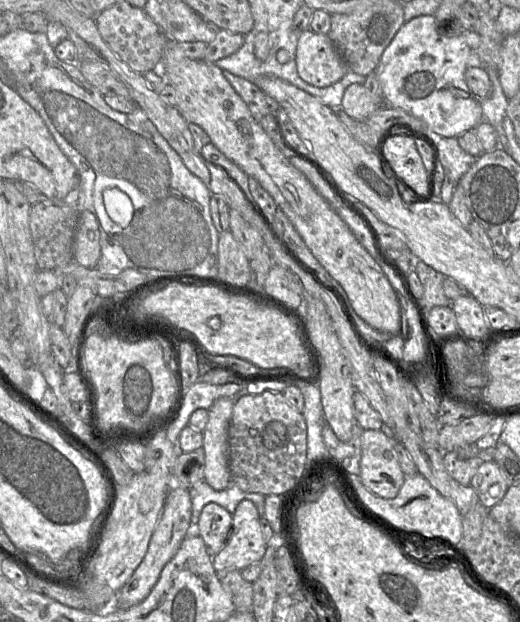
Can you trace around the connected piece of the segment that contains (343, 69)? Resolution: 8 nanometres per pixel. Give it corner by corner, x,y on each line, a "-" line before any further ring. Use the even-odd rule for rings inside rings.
311,31
299,35
295,62
299,77
318,88
338,82
349,71
328,35

